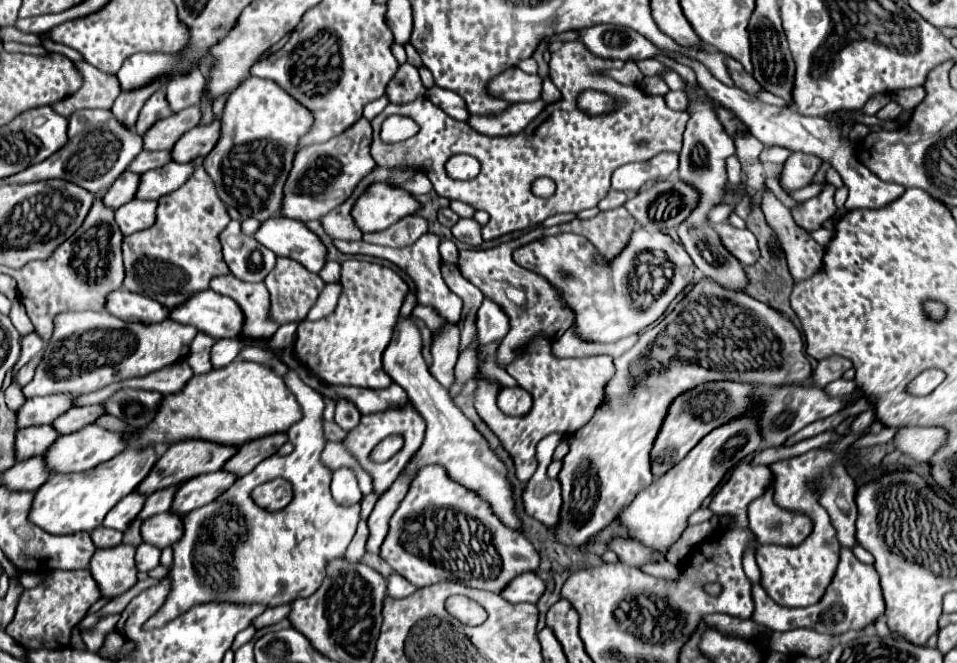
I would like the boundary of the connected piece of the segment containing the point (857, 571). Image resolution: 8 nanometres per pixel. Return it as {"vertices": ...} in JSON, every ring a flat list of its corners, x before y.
{"vertices":[[850,549,840,551,840,563,838,563,834,579,826,595,812,607,804,607,804,609,780,607,772,603,772,599,768,599,768,593,760,585,752,587,752,597,756,605,752,621,768,627,770,631,790,631,790,629,804,627,804,629,812,629,812,631,836,637,836,635,844,635,850,631,862,633,864,629,868,629,868,625,876,623,880,615,884,615,884,599,882,599,876,569,872,565,860,563]]}

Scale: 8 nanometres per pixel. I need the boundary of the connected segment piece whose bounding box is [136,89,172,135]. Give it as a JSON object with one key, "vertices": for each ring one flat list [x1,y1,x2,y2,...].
{"vertices":[[158,89,158,91,144,103,144,107,140,109,140,115,138,115,138,121,136,121,136,131,138,131,140,135,144,135,158,119,170,117,170,115,172,115,172,109,168,107,166,93,164,93,164,89]]}

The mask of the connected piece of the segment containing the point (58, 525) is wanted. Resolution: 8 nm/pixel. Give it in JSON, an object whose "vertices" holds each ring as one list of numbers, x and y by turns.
{"vertices":[[152,447,148,449,124,449,120,455,112,457,108,463,96,465,92,471,84,473,68,473,68,475,50,475,48,483,34,491,32,499,32,511,28,519,38,525,40,529,54,533,54,535,66,535,76,531,92,531,96,529,104,515,128,493,134,491,134,487,148,475,152,465,156,463,158,455]]}

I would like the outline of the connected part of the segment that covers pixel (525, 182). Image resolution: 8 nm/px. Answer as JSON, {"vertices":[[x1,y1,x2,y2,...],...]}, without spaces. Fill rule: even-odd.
{"vertices":[[554,41,550,43,550,77,554,81,554,85,560,89,562,99,548,105,520,135,512,135,512,137,484,137,480,133,476,133,472,127,468,127,464,121,456,121,450,115,446,115,440,107,436,107,428,97,420,97,412,103,404,103,404,105,396,105,390,103,378,117,372,119,372,129,374,129,374,141,370,147,372,157,376,159,376,163,380,167,394,167,394,165,418,165,426,171,426,175,430,177,434,191,440,197,466,197,466,203,470,203,476,210,482,209,490,215,489,222,482,227,481,233,484,241,489,241,512,233,512,231,524,231,524,229,532,229,536,225,540,225,546,217,552,217,556,213,578,213,582,209,590,209,596,207,600,199,606,197,608,189,610,189,610,177,614,173,614,169,618,169,620,165,632,163,632,161,648,161,652,157,656,157,662,151,670,151,670,153,680,153,682,147,682,133,684,127,688,123,688,113,678,113,666,107,664,97,662,95,648,95,644,93,640,87,636,85,622,85,610,77,600,77,600,67,614,67,620,69,624,67,624,61,620,59,600,59,596,55,592,55,584,45,580,45,580,41,570,41,570,43,562,43,562,41],[586,89,594,89,600,93,606,93,614,99,614,111,606,113,606,115,588,115,584,111,578,109,578,95],[392,113,398,115,408,115,412,117,418,125,420,125,420,133,412,139,388,145,380,139,380,125,386,117,390,117],[646,139,648,145,646,147,638,147,638,141],[456,153,468,153,472,157,476,157,482,165,482,171,476,179,472,181,454,181,446,175,446,161,450,155],[538,177,548,177,556,183,556,193,548,199,536,197,532,195,530,187]]}

